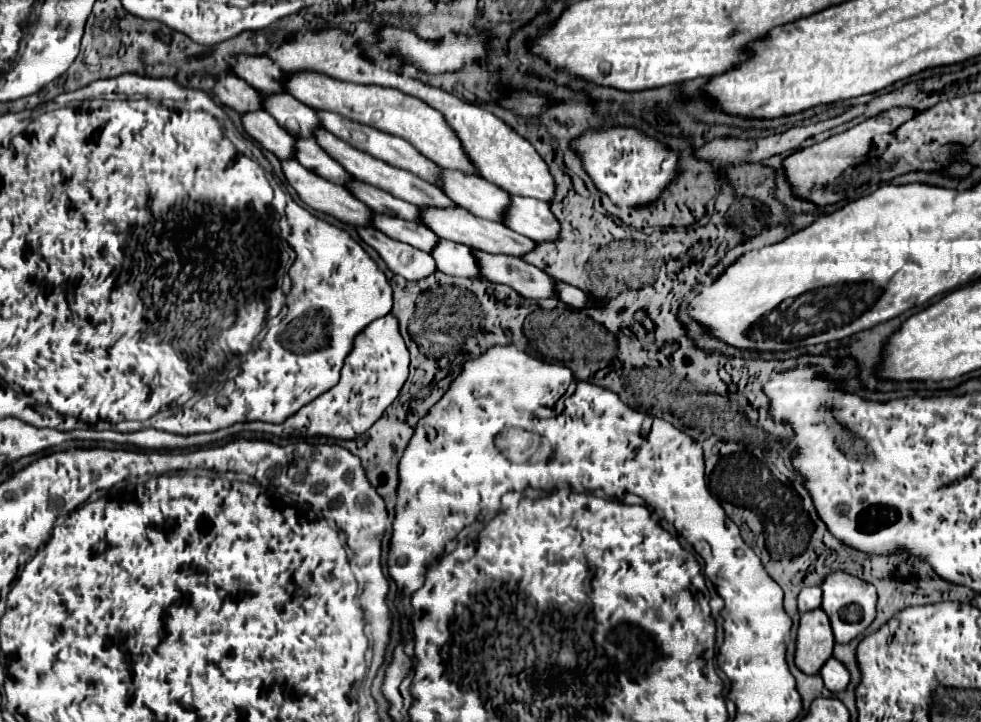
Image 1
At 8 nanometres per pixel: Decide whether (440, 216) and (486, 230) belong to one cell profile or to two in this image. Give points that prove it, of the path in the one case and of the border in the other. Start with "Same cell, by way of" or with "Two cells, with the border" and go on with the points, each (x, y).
Same cell, by way of (463, 227)

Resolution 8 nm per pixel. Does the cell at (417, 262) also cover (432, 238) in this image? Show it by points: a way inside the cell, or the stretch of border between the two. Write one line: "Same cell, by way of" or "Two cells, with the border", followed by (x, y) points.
Two cells, with the border (373, 226), (396, 241), (402, 241), (402, 243), (407, 243), (416, 249), (420, 249), (420, 251), (432, 254)

